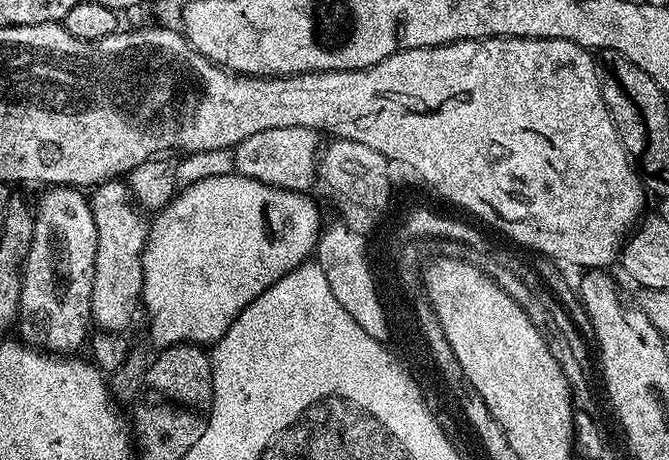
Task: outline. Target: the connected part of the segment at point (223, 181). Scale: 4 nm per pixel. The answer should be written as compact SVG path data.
M239 174L232 176L204 176L201 180L196 180L193 184L188 184L179 189L176 197L167 204L165 208L155 213L148 230L148 241L142 253L142 308L148 311L148 336L157 344L157 349L163 350L175 344L198 344L201 346L214 346L230 330L232 323L246 310L254 298L258 298L278 278L285 276L290 270L294 270L298 265L305 263L309 257L315 253L322 231L320 224L320 208L314 201L300 190L291 188L275 188L269 184L258 182L254 178L246 178Z

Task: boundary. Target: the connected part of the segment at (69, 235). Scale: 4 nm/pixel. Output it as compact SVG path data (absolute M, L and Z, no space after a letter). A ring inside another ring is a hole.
M48 186L43 189L40 201L35 201L32 241L28 247L28 253L24 259L24 277L22 278L22 294L20 295L20 315L18 317L18 328L29 332L32 336L44 336L43 351L49 354L72 354L85 347L90 336L90 321L92 320L92 287L94 286L94 258L96 257L96 223L92 214L92 206L87 195L83 196L81 189L76 186Z

